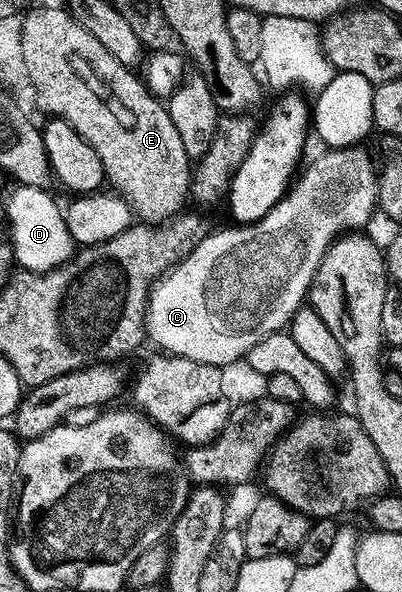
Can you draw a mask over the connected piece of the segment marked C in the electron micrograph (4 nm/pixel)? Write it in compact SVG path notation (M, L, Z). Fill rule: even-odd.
M353 146L349 148L337 148L335 150L324 150L324 153L304 173L303 171L299 173L298 179L289 187L287 193L258 222L243 226L231 226L232 228L224 228L221 232L215 232L215 230L209 231L208 236L202 238L202 242L198 242L198 246L195 246L188 256L182 258L176 265L168 269L152 285L152 291L148 294L148 306L144 314L144 327L147 339L149 341L153 340L160 347L159 351L167 354L169 357L180 357L182 359L192 359L198 363L227 366L226 364L232 364L235 360L243 361L250 349L262 338L287 329L292 321L292 317L305 303L308 287L312 284L314 274L320 265L320 259L328 252L328 247L332 244L332 241L337 239L341 234L348 234L353 230L363 229L360 227L371 218L372 211L374 213L377 211L377 173L374 171L374 164L372 168L371 158L363 152L362 148L360 146Z

